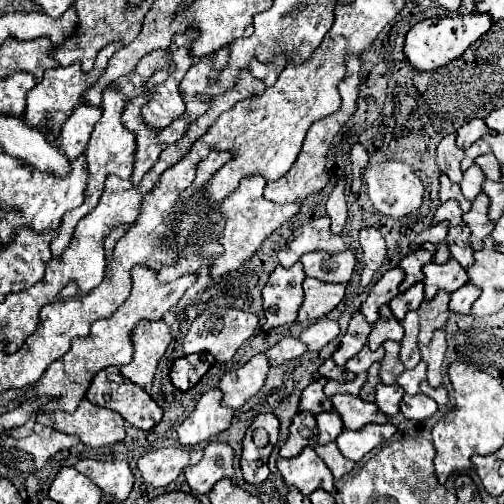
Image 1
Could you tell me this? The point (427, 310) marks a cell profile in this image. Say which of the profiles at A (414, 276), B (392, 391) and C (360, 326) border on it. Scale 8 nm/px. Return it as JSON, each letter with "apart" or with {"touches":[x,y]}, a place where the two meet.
{"A":"apart","B":"apart","C":"apart"}

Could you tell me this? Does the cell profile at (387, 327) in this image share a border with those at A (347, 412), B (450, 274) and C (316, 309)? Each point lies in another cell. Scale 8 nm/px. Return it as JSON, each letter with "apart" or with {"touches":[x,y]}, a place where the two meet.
{"A":"apart","B":"apart","C":"apart"}

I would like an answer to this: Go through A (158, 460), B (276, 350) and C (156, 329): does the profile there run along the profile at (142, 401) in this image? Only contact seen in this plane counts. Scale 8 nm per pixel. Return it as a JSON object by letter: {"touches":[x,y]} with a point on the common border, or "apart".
{"A":"apart","B":"apart","C":{"touches":[129,378]}}

